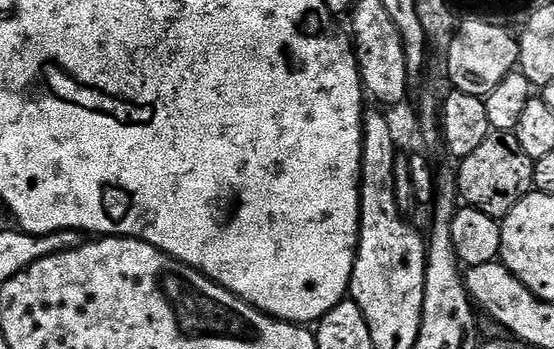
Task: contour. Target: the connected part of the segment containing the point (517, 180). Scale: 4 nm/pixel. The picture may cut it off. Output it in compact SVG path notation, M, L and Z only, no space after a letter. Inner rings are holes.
M515 132L488 133L474 151L474 155L459 162L460 174L455 174L459 196L465 206L502 219L528 193L533 192L534 167L530 155L522 151Z

